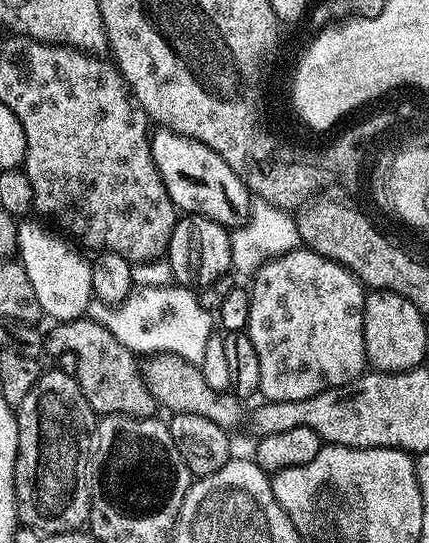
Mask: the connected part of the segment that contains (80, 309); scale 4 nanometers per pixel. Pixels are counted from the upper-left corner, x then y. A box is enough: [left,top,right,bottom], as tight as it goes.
[16,219,94,322]

